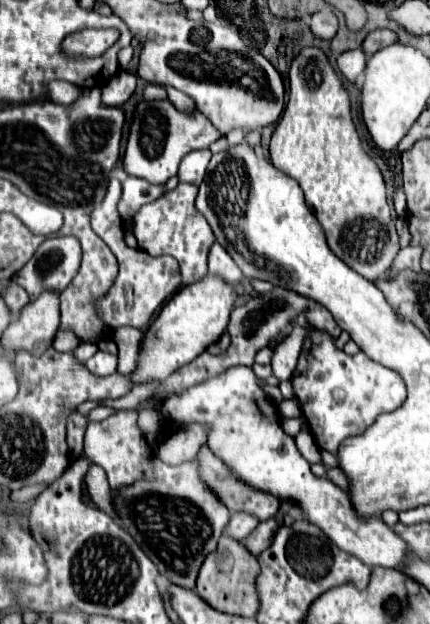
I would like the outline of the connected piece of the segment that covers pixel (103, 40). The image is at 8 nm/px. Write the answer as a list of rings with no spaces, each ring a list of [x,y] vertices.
[[[116,28],[84,29],[66,37],[62,42],[62,52],[76,58],[102,56],[118,40]]]

